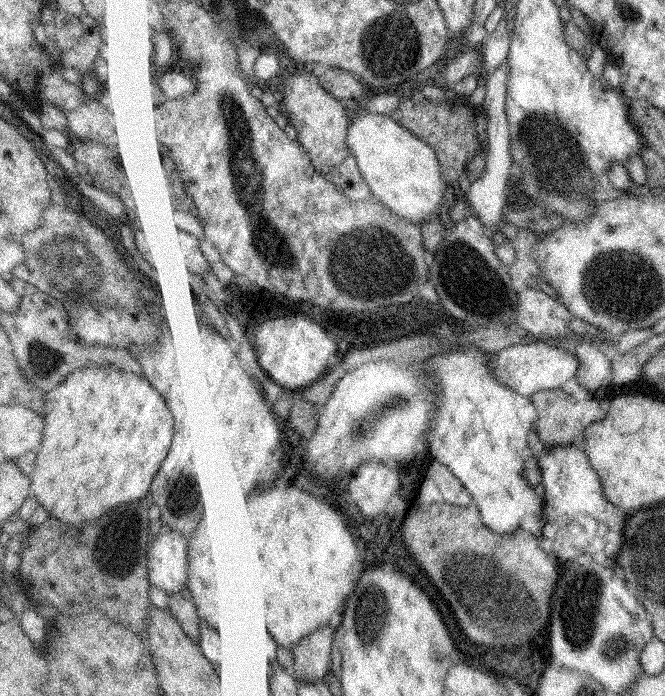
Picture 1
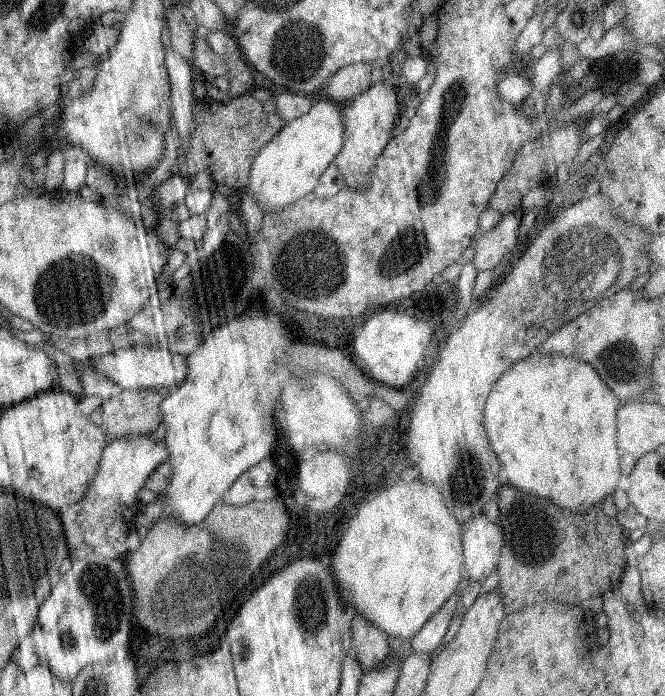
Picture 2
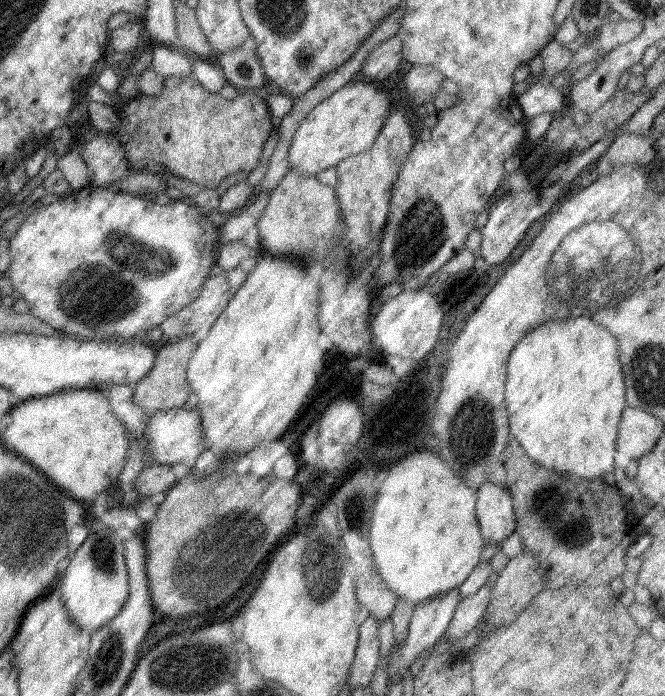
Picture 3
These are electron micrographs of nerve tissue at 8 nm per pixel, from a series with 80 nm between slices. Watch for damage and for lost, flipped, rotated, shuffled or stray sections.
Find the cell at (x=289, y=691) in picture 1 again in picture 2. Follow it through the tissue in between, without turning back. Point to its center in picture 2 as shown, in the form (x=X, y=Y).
(x=415, y=672)

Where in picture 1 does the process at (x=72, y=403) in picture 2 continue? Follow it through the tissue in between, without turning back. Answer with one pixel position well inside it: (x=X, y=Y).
(x=640, y=451)

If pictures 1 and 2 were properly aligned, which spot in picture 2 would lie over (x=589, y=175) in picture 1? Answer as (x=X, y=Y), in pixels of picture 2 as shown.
(x=94, y=178)

